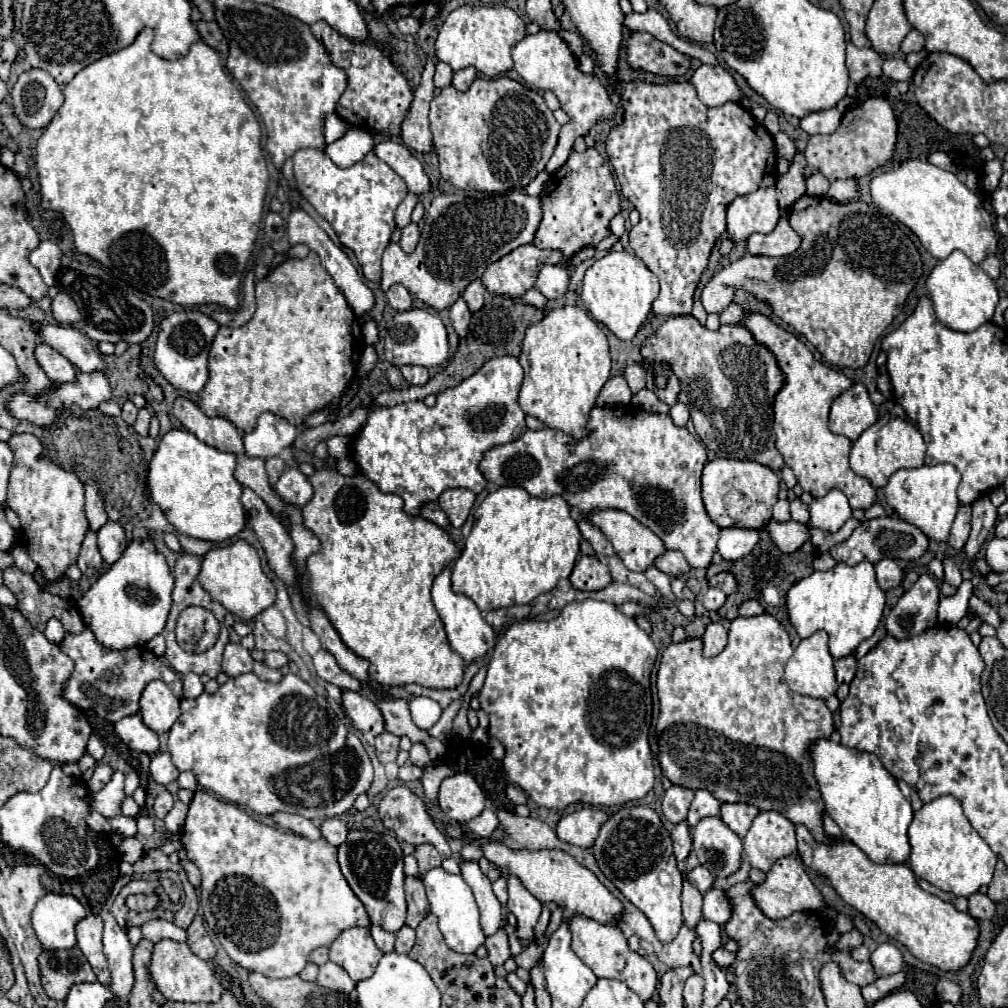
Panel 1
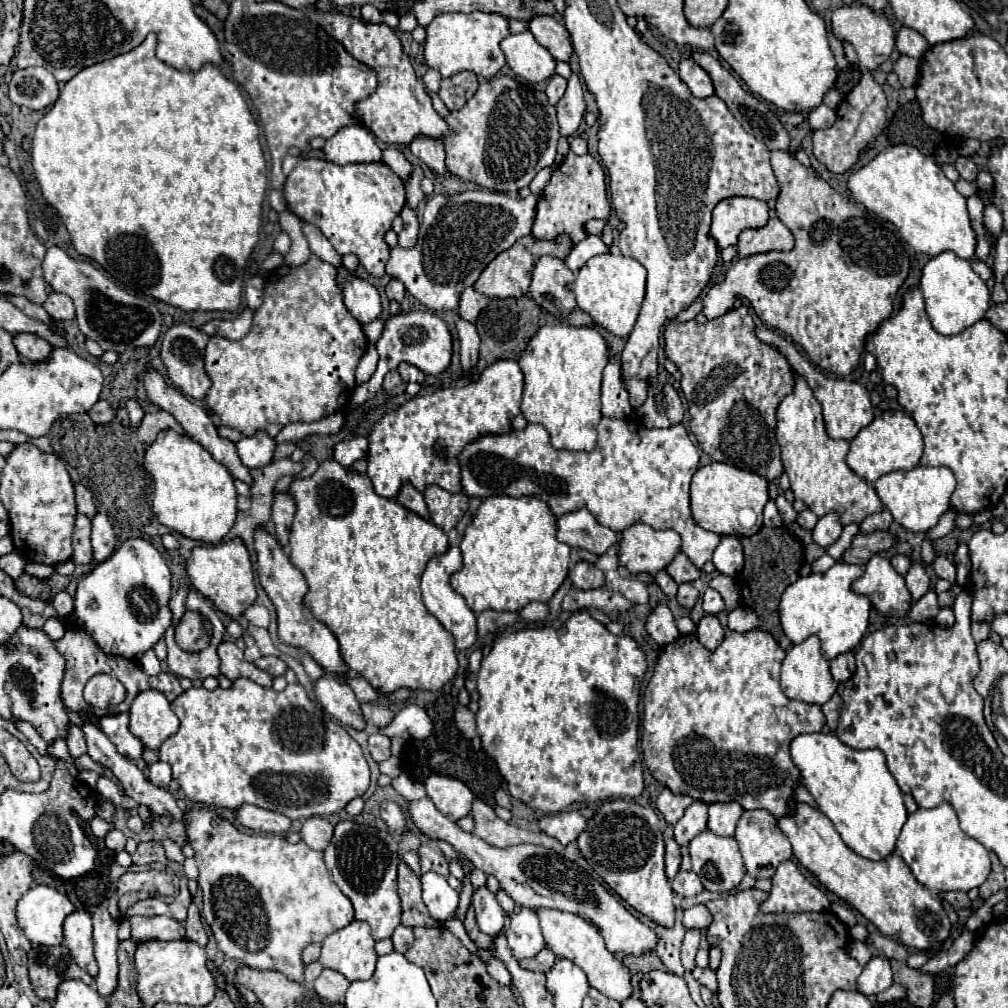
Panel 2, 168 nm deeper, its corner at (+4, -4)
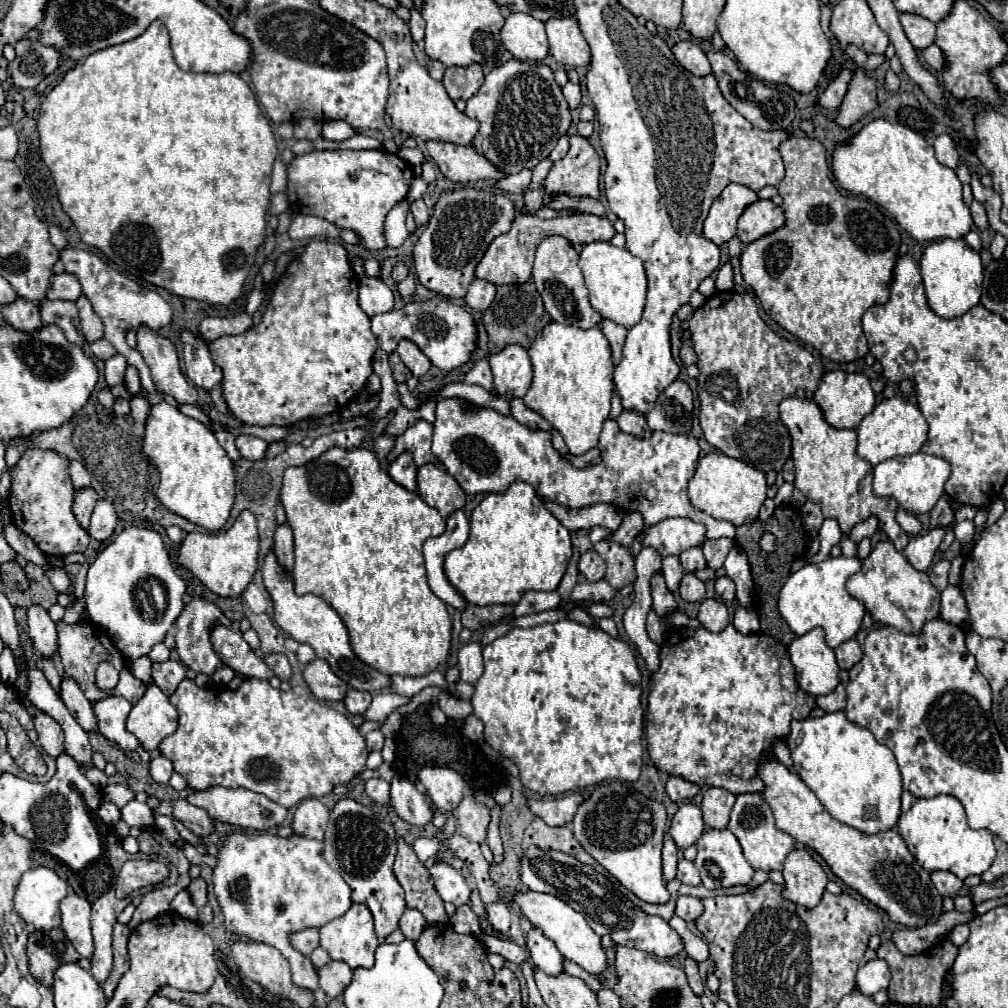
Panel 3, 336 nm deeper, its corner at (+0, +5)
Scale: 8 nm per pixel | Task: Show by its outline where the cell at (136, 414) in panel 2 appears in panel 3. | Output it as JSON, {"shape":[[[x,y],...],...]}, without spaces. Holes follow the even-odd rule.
{"shape":[[[128,364],[128,368],[126,368],[124,386],[126,386],[126,390],[128,390],[132,396],[136,396],[136,394],[142,390],[142,386],[140,386],[140,376],[138,376],[138,370],[136,370],[134,366],[130,366],[130,364]]]}

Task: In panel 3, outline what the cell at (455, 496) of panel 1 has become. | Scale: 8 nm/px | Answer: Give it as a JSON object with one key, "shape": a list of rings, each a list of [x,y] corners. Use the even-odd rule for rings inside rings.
{"shape":[[[424,464],[418,468],[416,474],[418,482],[418,494],[420,498],[436,508],[442,518],[448,518],[456,508],[464,508],[464,490],[456,482],[454,476],[450,476],[442,466],[438,464]]]}

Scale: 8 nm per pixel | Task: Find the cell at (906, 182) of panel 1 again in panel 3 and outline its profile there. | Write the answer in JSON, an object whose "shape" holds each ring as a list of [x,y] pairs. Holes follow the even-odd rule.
{"shape":[[[876,118],[850,140],[834,144],[832,174],[838,184],[850,194],[866,196],[872,202],[880,204],[884,210],[888,210],[888,214],[894,216],[900,228],[904,228],[920,242],[932,242],[938,238],[962,238],[974,226],[970,210],[962,202],[962,184],[954,170],[942,166],[934,158],[934,148],[926,142],[926,138],[904,124],[892,124],[886,118]]]}

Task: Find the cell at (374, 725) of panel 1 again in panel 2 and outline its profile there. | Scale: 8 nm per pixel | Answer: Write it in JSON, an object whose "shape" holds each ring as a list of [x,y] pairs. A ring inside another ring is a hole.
{"shape":[[[326,675],[316,681],[316,697],[322,703],[324,711],[336,717],[340,723],[354,727],[356,731],[366,729],[360,701],[346,683],[340,683],[334,677]]]}

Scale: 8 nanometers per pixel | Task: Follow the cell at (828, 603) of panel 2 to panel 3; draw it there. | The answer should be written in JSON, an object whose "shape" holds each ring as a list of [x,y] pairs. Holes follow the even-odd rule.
{"shape":[[[828,558],[818,564],[806,564],[798,572],[794,572],[786,584],[780,590],[778,598],[778,610],[780,616],[786,620],[786,624],[798,634],[806,634],[812,628],[820,626],[826,632],[826,644],[830,648],[840,646],[842,642],[854,638],[858,632],[862,618],[864,618],[864,604],[852,598],[846,590],[846,580],[860,570],[858,558]]]}

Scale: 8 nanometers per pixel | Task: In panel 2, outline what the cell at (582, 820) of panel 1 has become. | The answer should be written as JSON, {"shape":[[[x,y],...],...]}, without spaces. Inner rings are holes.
{"shape":[[[562,811],[554,815],[546,815],[540,819],[540,829],[550,837],[556,837],[562,845],[568,845],[578,839],[578,835],[586,829],[588,817],[584,811]]]}

